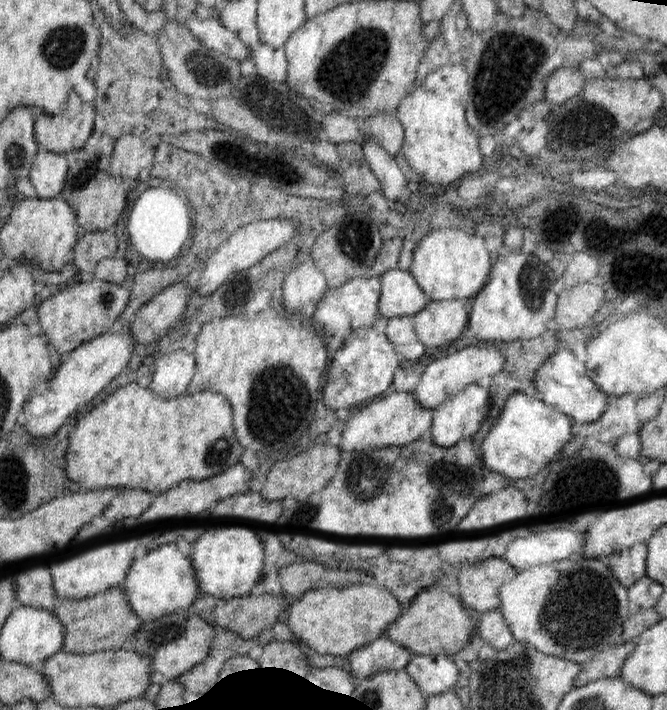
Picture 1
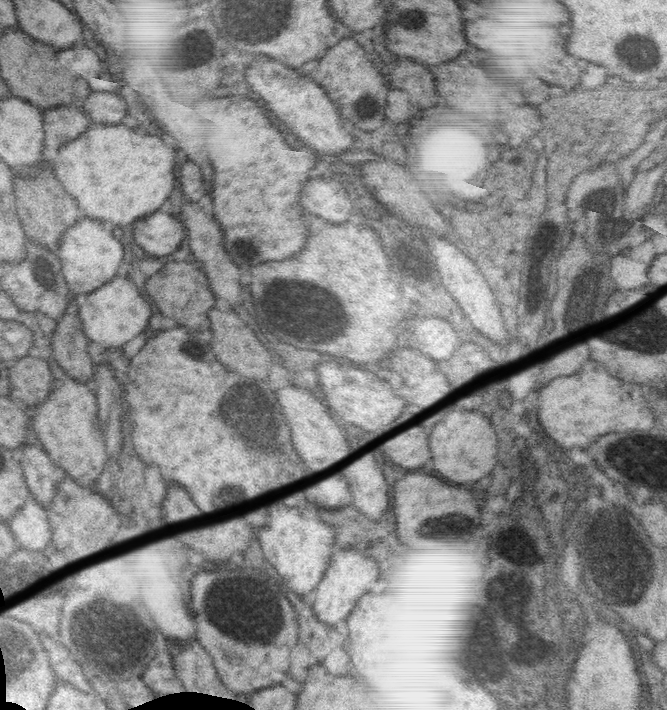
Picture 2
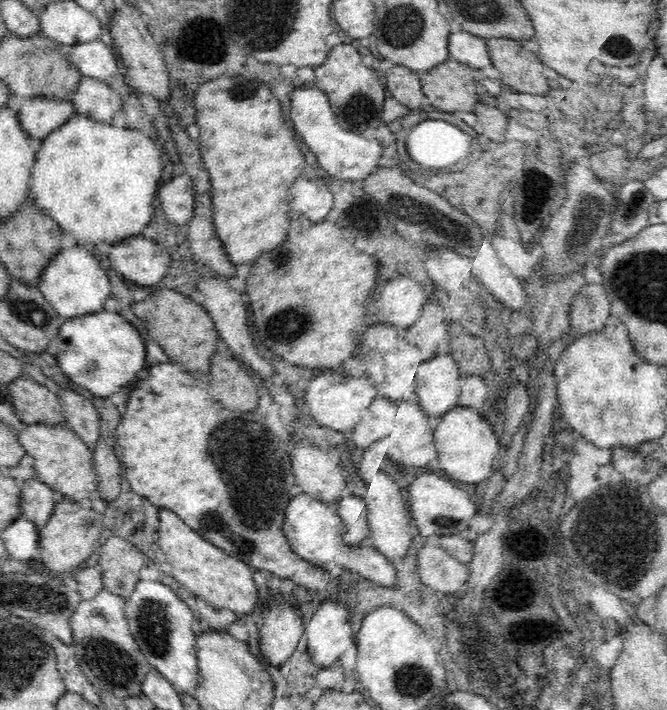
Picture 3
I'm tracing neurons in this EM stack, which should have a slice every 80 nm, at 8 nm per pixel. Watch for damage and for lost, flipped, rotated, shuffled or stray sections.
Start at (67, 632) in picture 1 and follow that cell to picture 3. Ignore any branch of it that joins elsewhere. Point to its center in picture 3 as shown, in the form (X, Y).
(26, 244)

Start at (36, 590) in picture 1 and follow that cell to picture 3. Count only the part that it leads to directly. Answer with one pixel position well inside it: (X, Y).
(41, 117)

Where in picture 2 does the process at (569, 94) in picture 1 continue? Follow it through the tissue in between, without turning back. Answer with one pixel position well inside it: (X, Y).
(659, 521)

